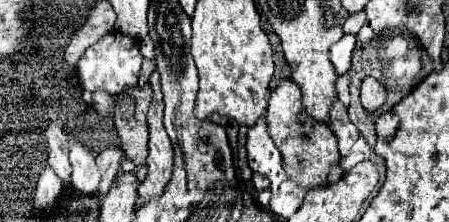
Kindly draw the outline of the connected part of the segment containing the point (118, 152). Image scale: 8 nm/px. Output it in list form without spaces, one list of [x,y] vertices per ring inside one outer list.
[[[107,148],[107,150],[103,150],[103,152],[97,156],[97,166],[99,166],[99,170],[101,170],[101,184],[99,184],[97,194],[101,194],[101,196],[107,194],[113,178],[117,176],[121,158],[123,158],[123,150],[121,150],[121,148]]]

